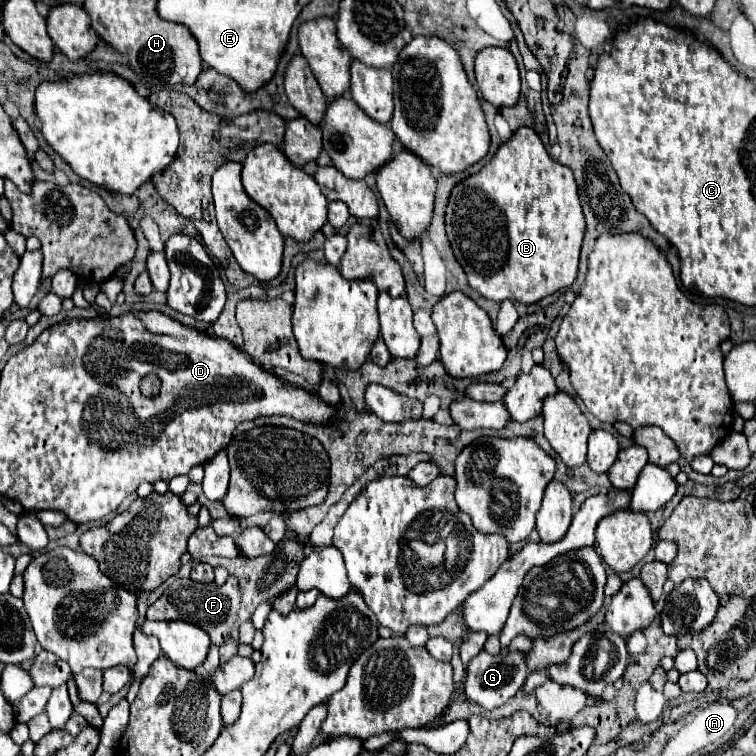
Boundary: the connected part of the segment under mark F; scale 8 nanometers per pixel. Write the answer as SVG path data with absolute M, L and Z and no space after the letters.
M230 575L224 585L216 585L216 583L200 585L192 579L176 579L160 595L160 599L154 601L148 607L146 619L148 621L176 621L176 619L182 619L182 621L194 623L210 635L210 639L216 647L222 647L224 641L230 637L230 631L234 627L238 611L240 611L240 585L238 585L238 579L234 575Z

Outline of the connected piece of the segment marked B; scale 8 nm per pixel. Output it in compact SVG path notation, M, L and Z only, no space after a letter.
M530 127L514 131L478 173L460 181L452 189L446 207L446 235L454 257L464 267L470 287L496 303L510 299L532 305L564 287L570 287L578 275L584 227L586 223L572 171L548 155L542 139Z

